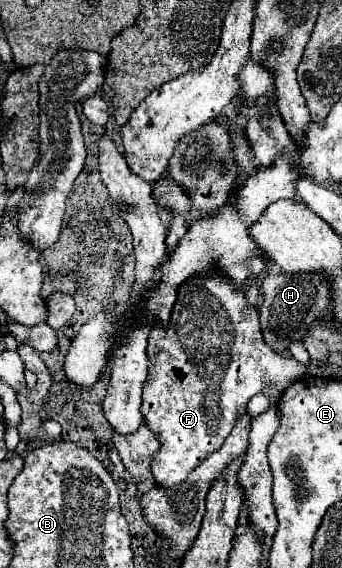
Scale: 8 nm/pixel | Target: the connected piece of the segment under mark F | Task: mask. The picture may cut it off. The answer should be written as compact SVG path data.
M214 270L214 272L210 272L210 274L194 274L194 276L190 276L190 278L178 288L178 298L176 298L176 304L174 304L174 308L172 308L170 320L168 320L166 328L164 328L162 324L156 324L156 326L152 328L150 338L148 338L148 350L146 350L146 352L148 352L148 362L150 362L150 366L148 366L148 378L146 378L146 382L144 382L144 394L142 394L142 408L140 408L140 412L142 412L142 416L148 420L150 430L154 430L154 434L156 434L156 436L160 438L160 442L162 442L160 452L154 454L154 458L152 458L152 474L154 474L156 482L162 484L162 486L176 486L176 484L180 484L182 480L186 480L188 472L192 472L210 452L218 450L218 448L224 444L224 440L226 440L226 436L230 434L230 430L234 428L234 424L238 422L238 418L242 418L242 416L246 414L246 404L248 404L248 400L250 400L254 394L262 392L266 386L278 386L278 388L284 390L284 388L288 388L290 384L294 384L298 378L302 378L302 376L306 374L306 366L304 366L304 364L300 364L300 362L294 360L294 358L284 358L284 356L272 352L272 350L264 344L262 334L260 334L260 322L258 322L258 312L256 312L256 308L254 308L252 304L248 304L244 292L234 290L234 286L230 284L230 278L226 278L226 274L224 274L224 272L218 272L218 270Z

